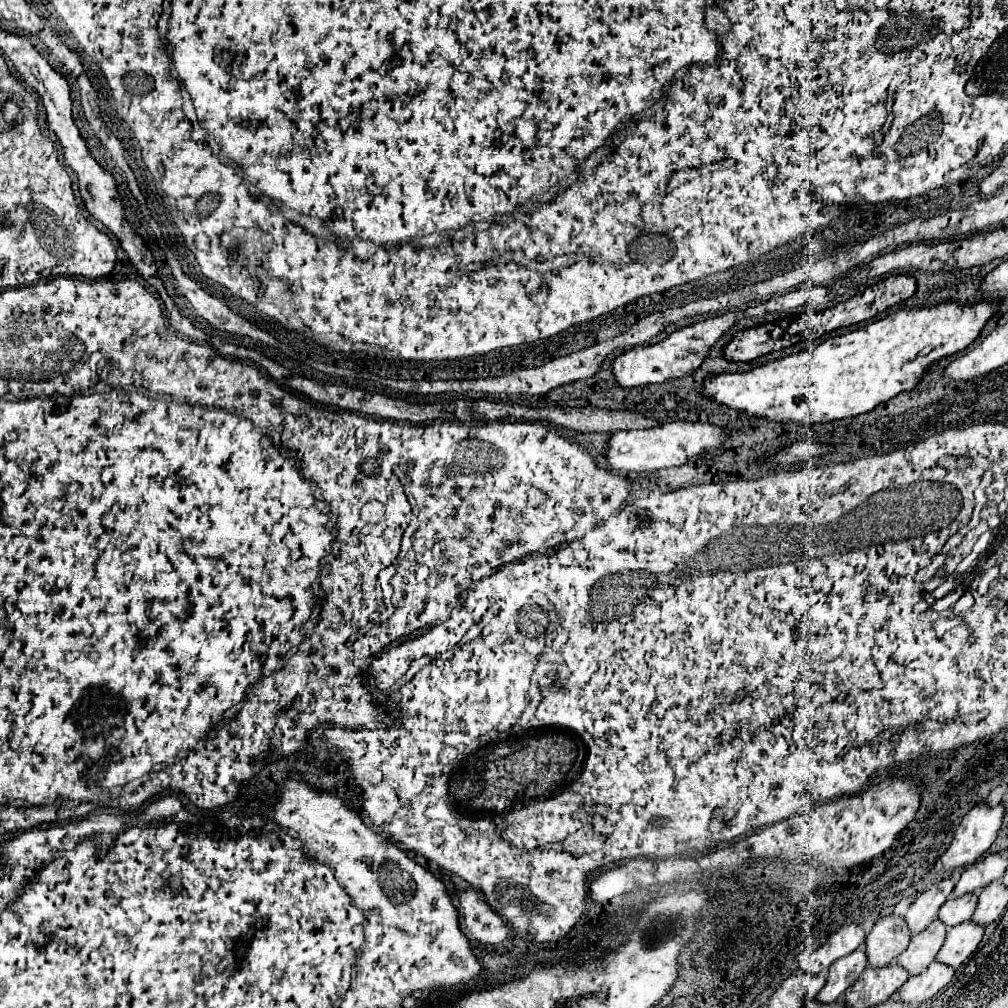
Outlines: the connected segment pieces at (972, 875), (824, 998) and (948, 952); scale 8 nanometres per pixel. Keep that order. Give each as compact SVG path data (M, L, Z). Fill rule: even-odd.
M1007 852L989 854L983 860L975 862L975 866L965 868L953 890L953 896L959 898L963 894L979 894L987 884L1001 878L1005 870L1007 870Z
M863 948L855 950L855 954L849 954L847 958L841 958L839 962L835 962L835 966L829 968L827 982L825 982L823 990L817 994L817 1000L823 1004L833 1004L861 976L865 966L867 966L867 956L865 956Z
M963 922L947 932L947 940L937 954L937 960L951 968L959 968L973 956L981 940L983 940L983 928L975 926L973 922Z

